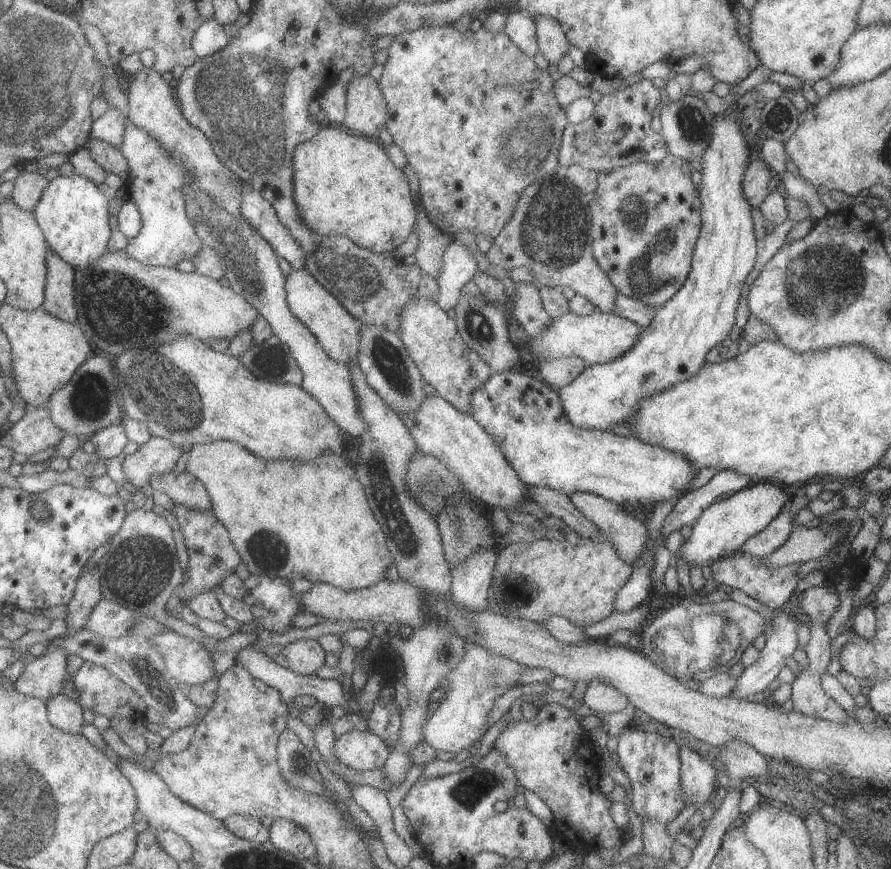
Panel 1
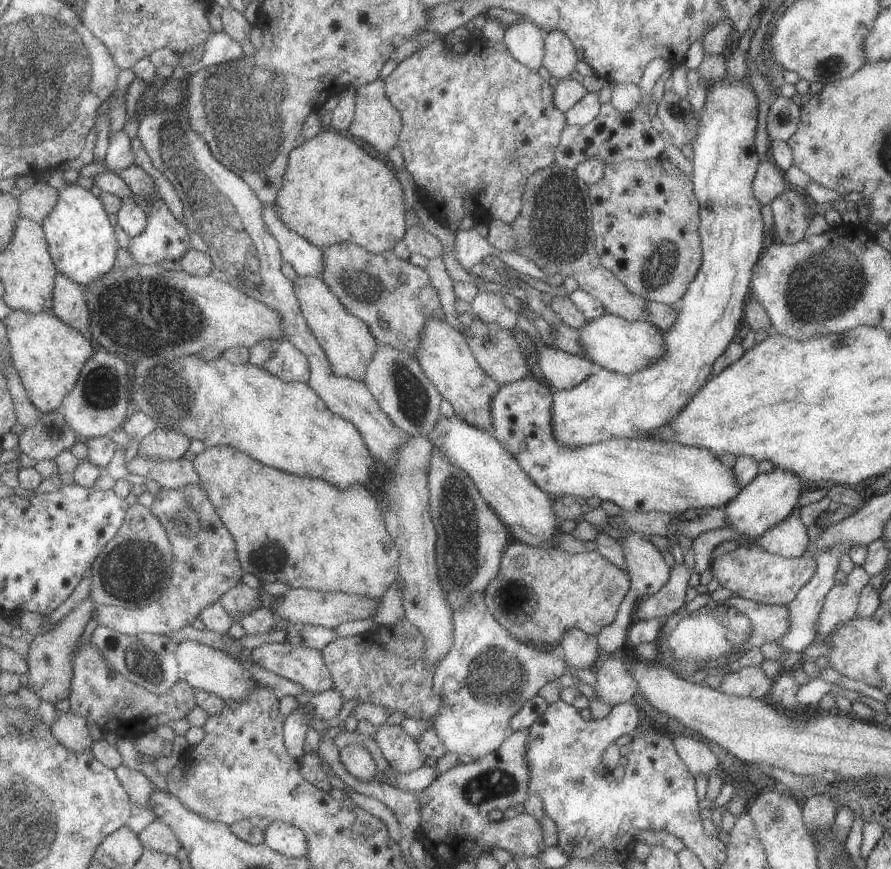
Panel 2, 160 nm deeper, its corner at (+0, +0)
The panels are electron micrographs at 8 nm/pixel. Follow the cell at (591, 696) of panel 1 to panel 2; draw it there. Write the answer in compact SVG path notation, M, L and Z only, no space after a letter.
M623 650L604 657L594 670L597 684L594 690L600 700L614 705L633 702L633 696L639 690L639 684L632 676Z

